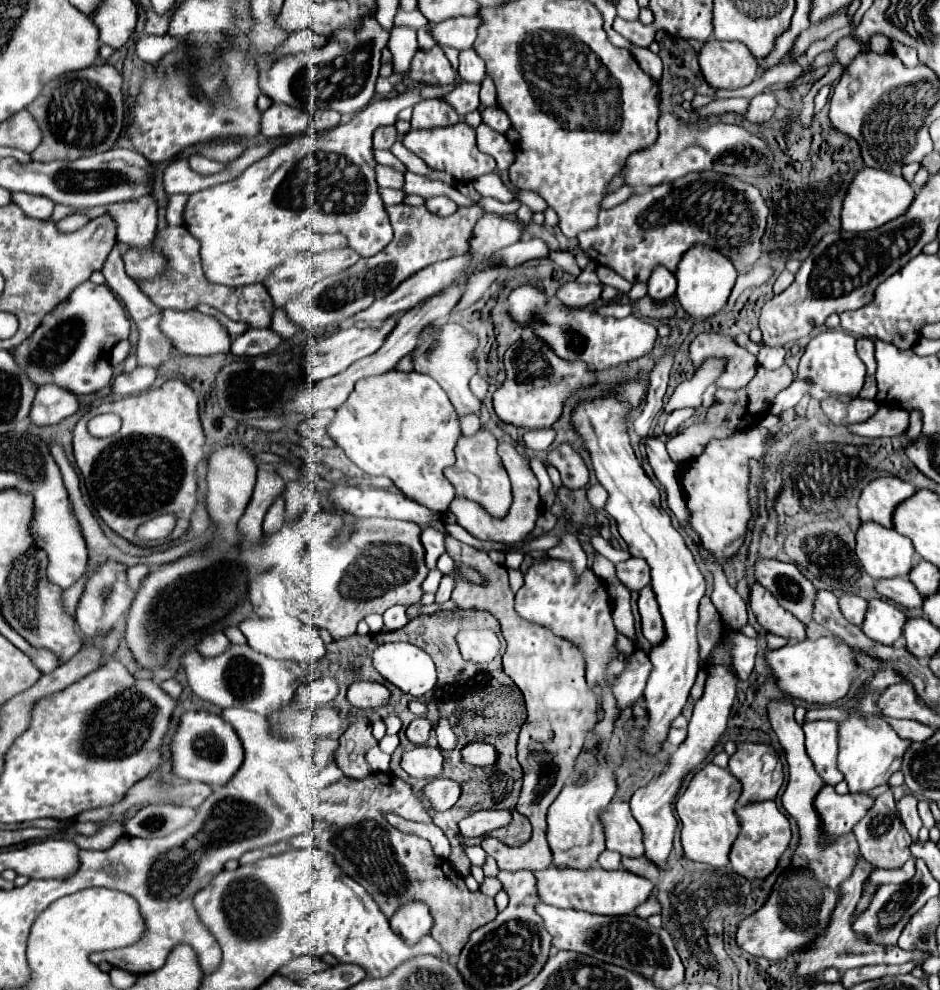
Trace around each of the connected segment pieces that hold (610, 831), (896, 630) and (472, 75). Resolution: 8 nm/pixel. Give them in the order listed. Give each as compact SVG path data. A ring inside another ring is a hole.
M613 802L603 812L607 850L615 850L621 856L641 858L645 854L643 832L633 818L627 802Z
M875 598L869 600L869 610L861 628L871 640L879 644L893 644L897 638L901 638L905 620L905 612L893 602Z
M463 50L459 56L459 76L463 82L481 84L485 78L485 62L477 56L475 50Z

